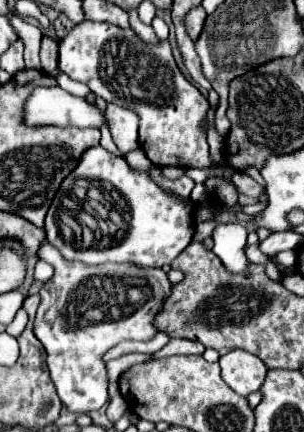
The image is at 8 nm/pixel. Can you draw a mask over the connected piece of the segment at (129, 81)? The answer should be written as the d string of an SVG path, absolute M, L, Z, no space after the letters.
M84 21L60 41L60 71L64 71L70 79L88 85L90 91L106 103L132 109L140 119L142 151L154 165L174 165L182 169L208 169L218 165L224 169L220 179L228 181L236 173L228 159L222 157L220 163L214 163L210 157L210 147L202 129L210 103L178 69L168 39L150 45L144 43L134 29Z

